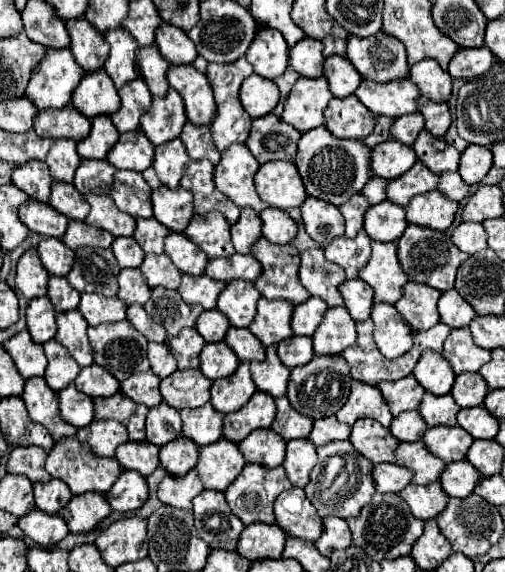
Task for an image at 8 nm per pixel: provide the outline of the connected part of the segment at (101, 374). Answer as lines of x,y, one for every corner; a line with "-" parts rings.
92,364
90,368
82,368
80,374
74,380
76,388
92,398
96,396
114,396
120,392
120,382
106,370
102,370
102,366

